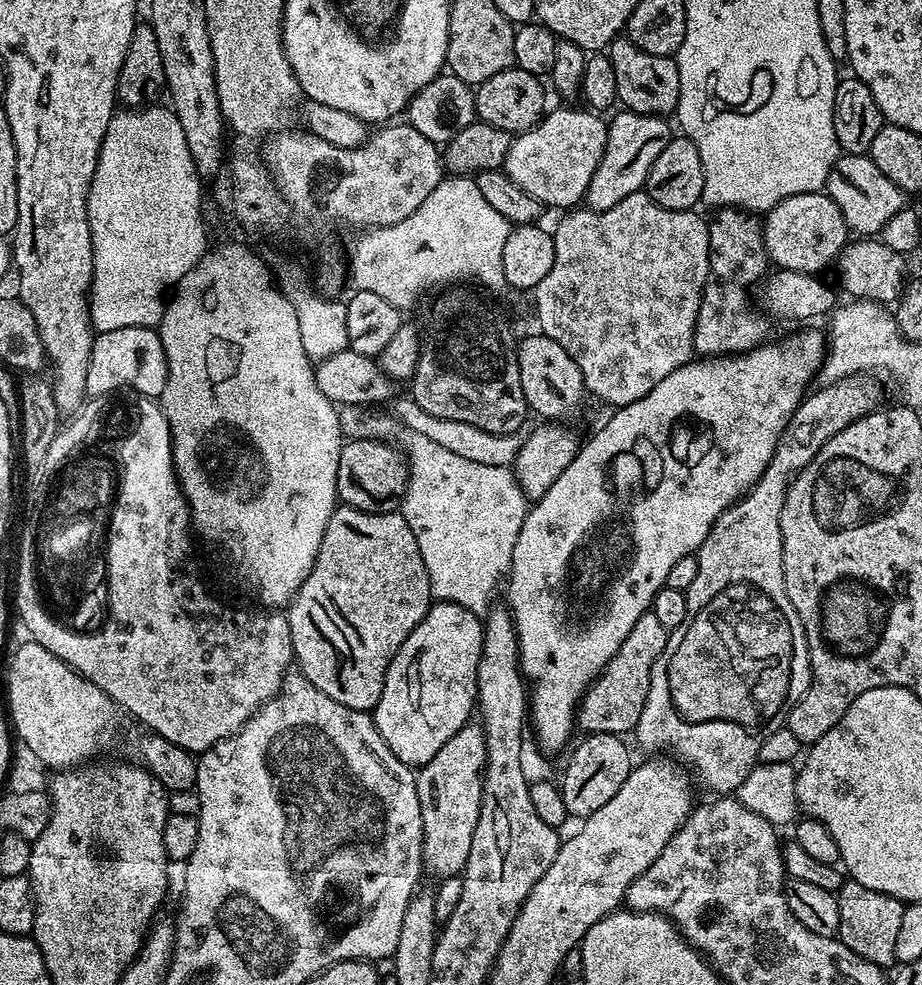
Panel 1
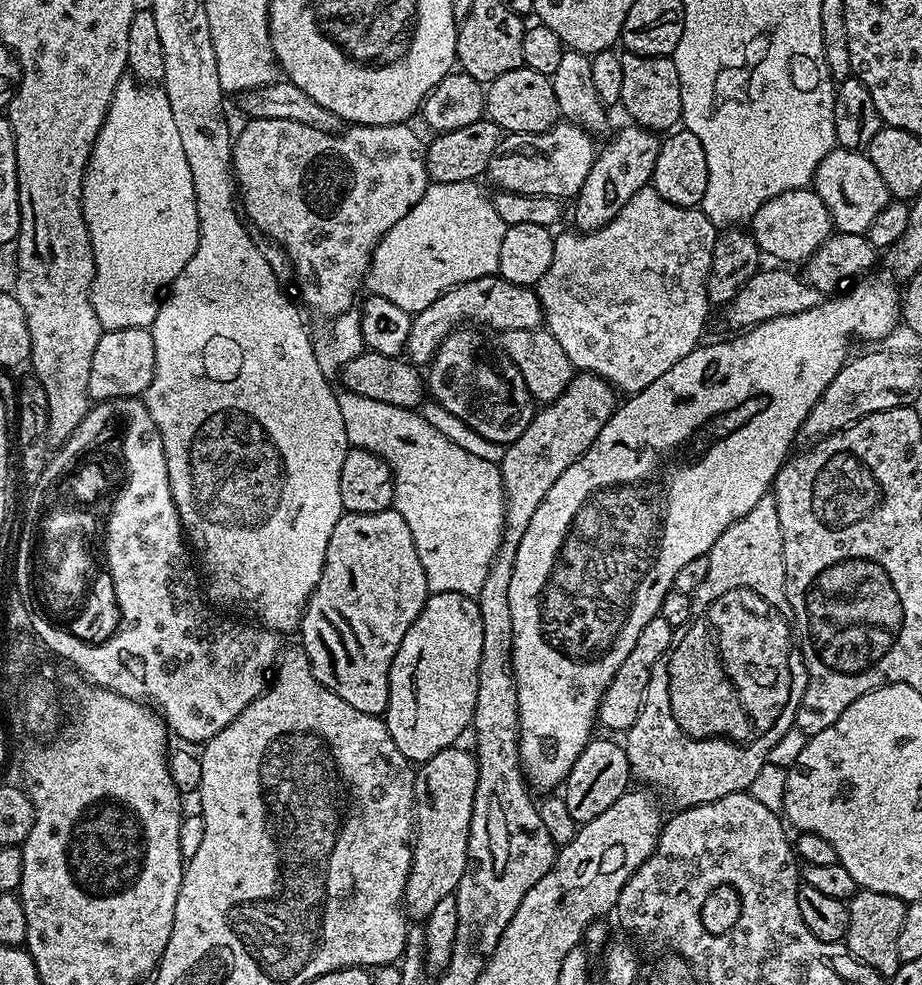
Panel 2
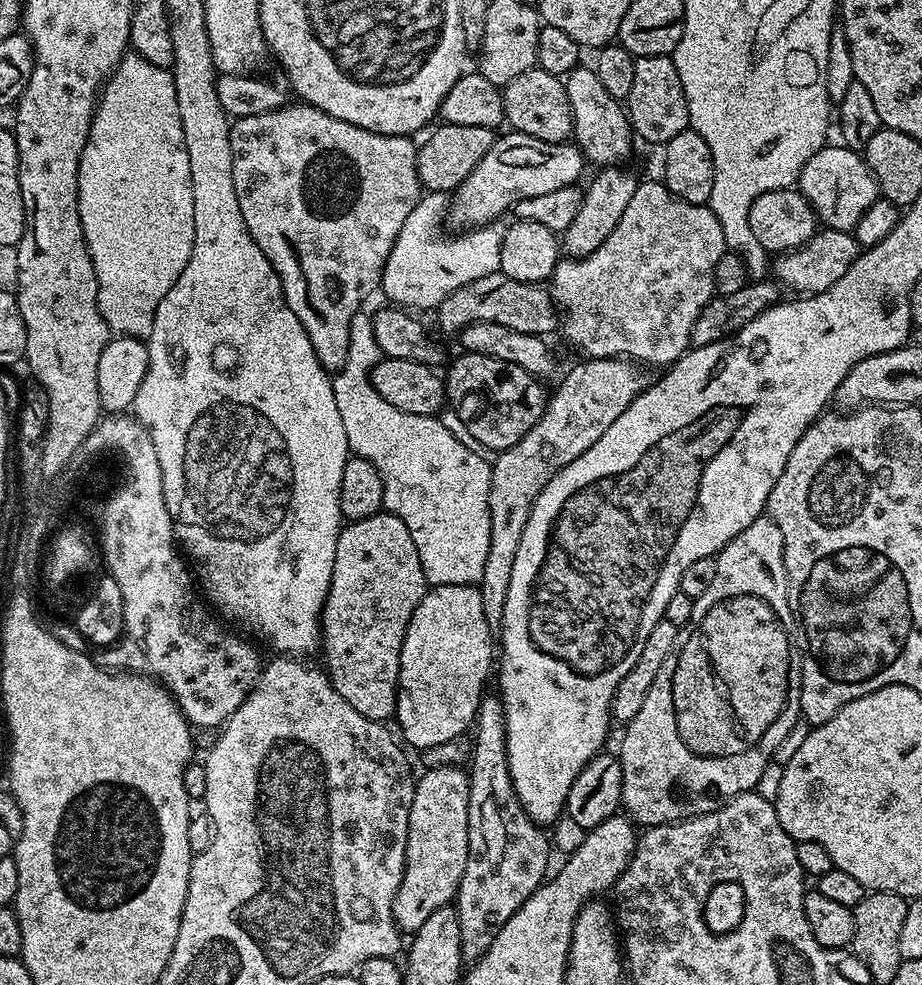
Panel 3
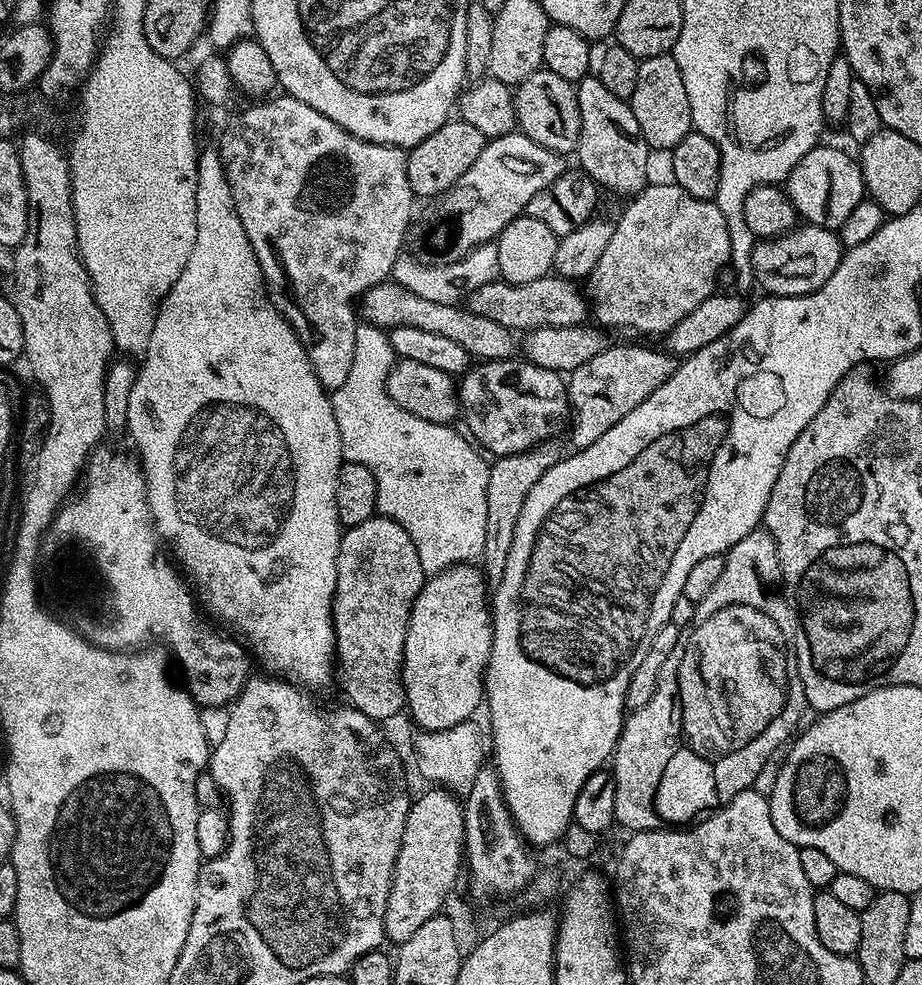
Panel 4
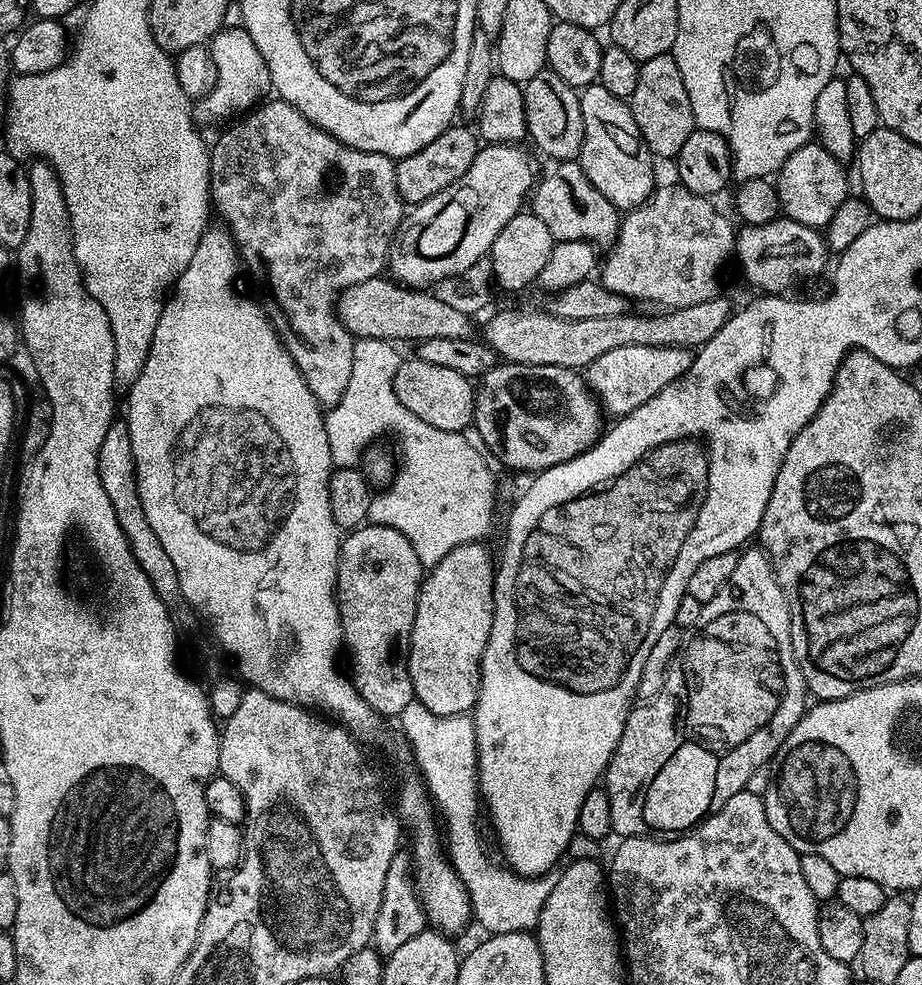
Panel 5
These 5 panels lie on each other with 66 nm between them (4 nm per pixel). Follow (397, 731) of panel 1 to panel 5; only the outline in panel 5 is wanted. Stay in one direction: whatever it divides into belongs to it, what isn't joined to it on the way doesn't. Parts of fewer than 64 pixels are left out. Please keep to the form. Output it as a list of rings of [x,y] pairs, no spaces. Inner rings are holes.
[[[483,543],[463,544],[438,566],[434,566],[425,575],[420,585],[420,597],[414,614],[412,644],[408,647],[408,673],[412,683],[412,695],[426,710],[439,716],[462,716],[473,711],[476,703],[476,691],[480,688],[480,663],[490,638],[492,625],[492,591],[496,585],[494,556],[484,549]]]

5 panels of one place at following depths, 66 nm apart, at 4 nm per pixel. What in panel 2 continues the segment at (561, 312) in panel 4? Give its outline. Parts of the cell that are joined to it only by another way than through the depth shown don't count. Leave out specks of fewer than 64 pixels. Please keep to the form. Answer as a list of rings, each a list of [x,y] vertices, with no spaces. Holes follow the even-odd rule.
[[[499,274],[462,282],[443,292],[434,302],[430,302],[426,310],[412,316],[406,347],[407,359],[416,366],[431,365],[433,356],[440,349],[445,338],[452,331],[469,322],[476,326],[483,326],[485,329],[497,328],[497,333],[500,334],[506,330],[530,330],[544,324],[544,310],[540,307],[539,296],[529,285],[515,284]]]

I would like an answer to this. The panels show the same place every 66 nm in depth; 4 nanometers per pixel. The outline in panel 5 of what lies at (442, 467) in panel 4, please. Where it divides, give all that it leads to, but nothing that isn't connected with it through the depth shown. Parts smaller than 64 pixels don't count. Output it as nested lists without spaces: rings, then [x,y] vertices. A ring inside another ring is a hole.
[[[356,340],[350,382],[342,390],[340,401],[327,409],[324,425],[330,438],[330,458],[336,468],[357,465],[383,432],[396,439],[394,452],[398,463],[394,475],[383,490],[373,495],[368,520],[398,530],[414,546],[418,562],[431,570],[450,550],[485,539],[496,508],[496,480],[484,461],[485,453],[475,443],[472,445],[464,432],[438,430],[438,426],[422,422],[422,418],[410,414],[398,402],[394,374],[398,374],[402,353],[396,348],[399,347],[391,340]]]

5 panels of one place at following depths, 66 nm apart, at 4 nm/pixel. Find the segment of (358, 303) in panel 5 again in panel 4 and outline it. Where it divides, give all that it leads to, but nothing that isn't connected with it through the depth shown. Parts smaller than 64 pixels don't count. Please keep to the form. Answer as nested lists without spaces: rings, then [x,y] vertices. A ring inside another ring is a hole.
[[[385,282],[376,284],[364,293],[358,304],[358,312],[363,323],[373,324],[385,330],[396,327],[418,327],[435,334],[442,334],[451,341],[458,342],[472,358],[485,360],[511,360],[517,355],[518,340],[515,340],[513,329],[494,322],[494,318],[482,318],[482,314],[474,314],[460,304],[443,304],[429,302],[426,298],[418,298],[401,284]]]

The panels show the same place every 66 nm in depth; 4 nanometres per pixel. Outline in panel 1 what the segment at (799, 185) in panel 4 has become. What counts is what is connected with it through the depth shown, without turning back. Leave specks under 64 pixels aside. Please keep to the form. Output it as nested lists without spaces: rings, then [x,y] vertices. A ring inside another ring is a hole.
[[[868,154],[841,155],[828,175],[826,191],[834,206],[842,210],[842,218],[848,229],[860,238],[875,237],[884,229],[886,222],[890,222],[890,218],[894,218],[894,214],[898,214],[898,210],[906,204],[906,193],[894,186],[894,182],[890,182],[890,178],[886,178],[878,166],[874,166]]]

